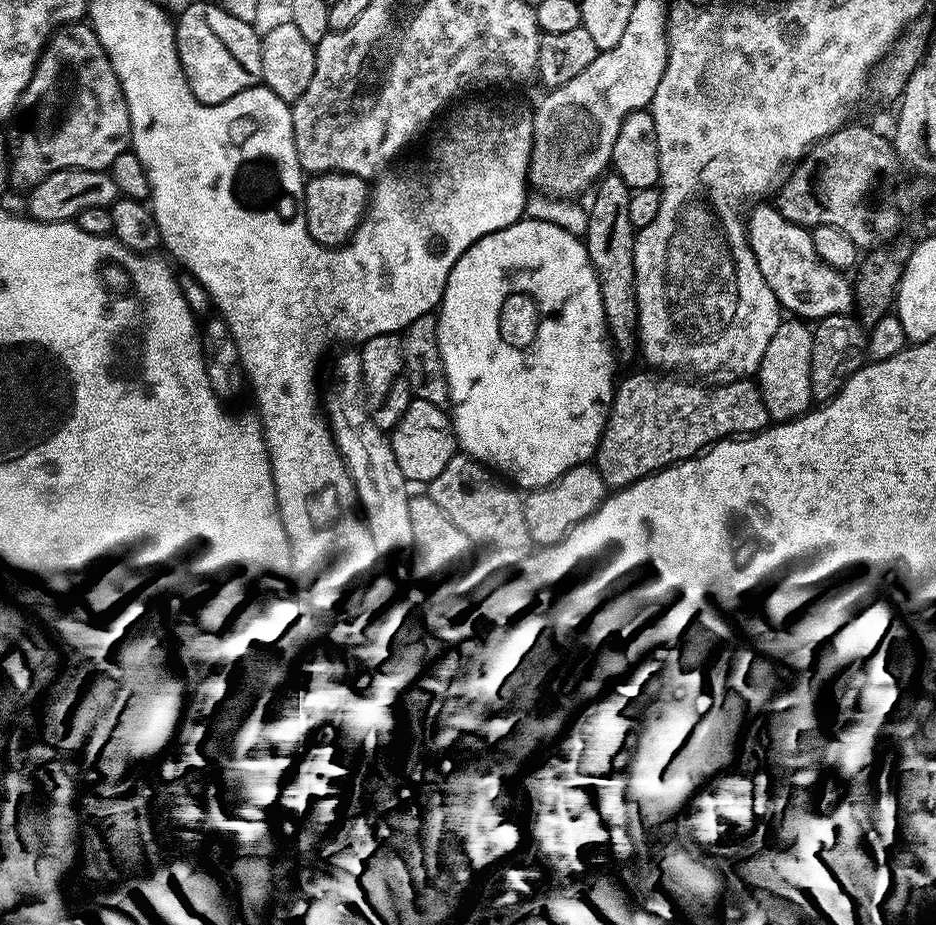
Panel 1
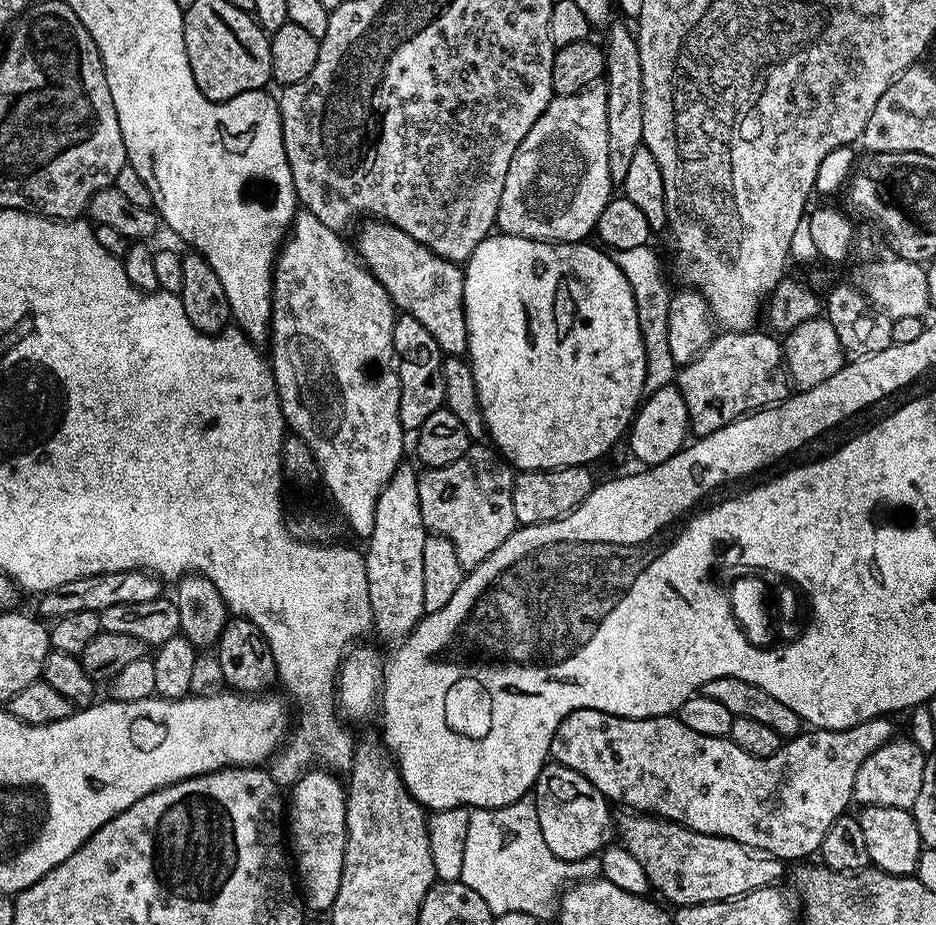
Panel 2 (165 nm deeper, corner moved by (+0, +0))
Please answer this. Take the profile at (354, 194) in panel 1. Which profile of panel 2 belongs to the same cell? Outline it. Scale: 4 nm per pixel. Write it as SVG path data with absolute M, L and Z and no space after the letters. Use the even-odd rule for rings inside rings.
M375 218L369 219L368 224L360 228L360 233L356 236L355 251L365 268L369 269L374 278L390 294L393 304L403 315L410 318L418 318L422 326L426 326L426 331L434 337L434 342L438 342L441 353L445 357L463 357L468 350L468 331L466 330L466 314L464 313L464 269L457 261L447 260L438 254L434 254L422 242L410 238L402 230L398 230L392 224L385 224L383 220Z

